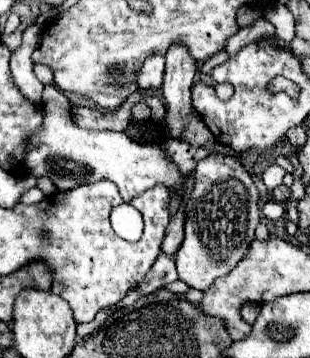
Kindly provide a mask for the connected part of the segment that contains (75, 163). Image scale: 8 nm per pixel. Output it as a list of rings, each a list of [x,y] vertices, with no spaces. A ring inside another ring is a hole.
[[[35,64],[35,76],[45,84],[43,90],[43,124],[27,140],[25,168],[33,176],[49,176],[59,190],[71,190],[79,184],[95,182],[107,178],[119,186],[119,192],[125,202],[133,196],[139,196],[147,188],[163,182],[173,190],[181,192],[185,178],[179,174],[175,164],[157,144],[139,144],[133,142],[125,132],[95,132],[79,128],[67,110],[67,96],[59,92],[53,84],[53,74],[49,66]]]

